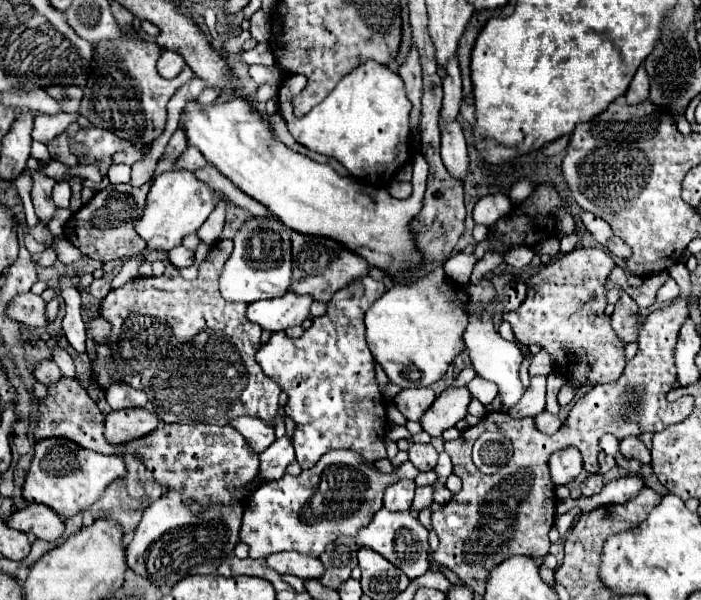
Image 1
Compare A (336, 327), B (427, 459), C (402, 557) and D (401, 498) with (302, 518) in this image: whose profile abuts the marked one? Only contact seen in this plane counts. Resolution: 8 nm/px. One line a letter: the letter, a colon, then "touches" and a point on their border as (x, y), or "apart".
A: touches (333, 449)
B: touches (414, 465)
C: touches (367, 524)
D: touches (393, 484)

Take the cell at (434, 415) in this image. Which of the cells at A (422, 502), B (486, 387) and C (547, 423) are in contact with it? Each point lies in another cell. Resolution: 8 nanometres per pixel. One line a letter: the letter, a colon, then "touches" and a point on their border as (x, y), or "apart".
A: apart
B: touches (469, 391)
C: apart

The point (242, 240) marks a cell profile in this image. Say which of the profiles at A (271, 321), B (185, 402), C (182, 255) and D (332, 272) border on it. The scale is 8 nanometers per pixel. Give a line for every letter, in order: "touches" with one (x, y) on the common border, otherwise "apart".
A: touches (270, 298)
B: touches (221, 275)
C: apart
D: touches (291, 261)

